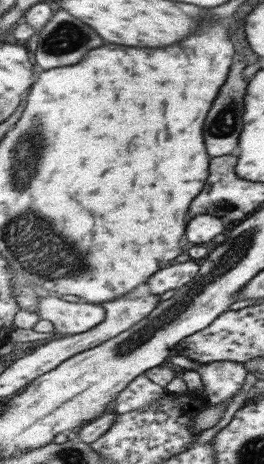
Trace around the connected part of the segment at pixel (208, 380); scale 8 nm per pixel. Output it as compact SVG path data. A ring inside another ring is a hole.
M230 361L200 364L196 372L203 384L203 389L198 397L205 403L206 409L216 406L216 404L222 404L232 394L236 394L246 376L243 363Z

